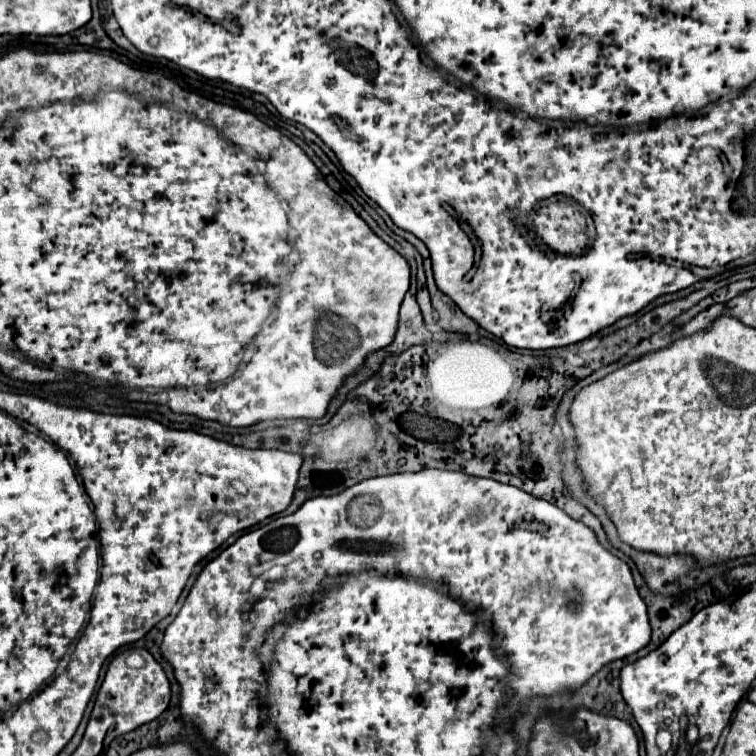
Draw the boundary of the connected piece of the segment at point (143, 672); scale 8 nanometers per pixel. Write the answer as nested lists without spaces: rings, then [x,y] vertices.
[[[133,648],[127,657],[126,653],[120,653],[108,665],[106,679],[102,681],[100,693],[96,695],[94,711],[90,715],[82,745],[106,745],[114,737],[154,721],[160,713],[166,711],[168,703],[170,703],[170,681],[164,673],[164,667],[146,649]]]

